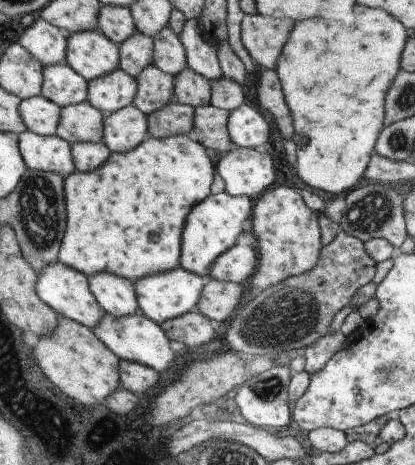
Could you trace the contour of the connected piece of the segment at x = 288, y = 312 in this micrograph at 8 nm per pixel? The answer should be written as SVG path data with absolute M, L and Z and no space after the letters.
M337 232L337 235L320 249L317 263L313 269L287 278L277 285L260 289L258 293L252 295L251 300L244 302L242 308L239 307L238 311L235 310L235 317L227 328L228 345L231 349L235 349L235 352L239 352L239 347L235 347L235 339L242 335L250 345L259 347L271 345L287 354L306 349L327 332L333 315L350 302L350 298L361 285L371 282L375 264L364 250L364 242L345 232Z

